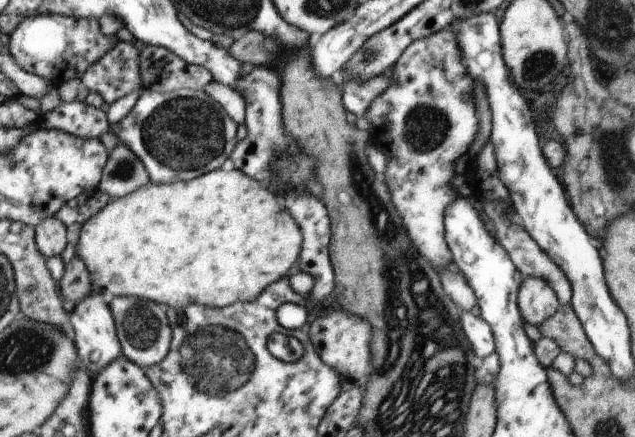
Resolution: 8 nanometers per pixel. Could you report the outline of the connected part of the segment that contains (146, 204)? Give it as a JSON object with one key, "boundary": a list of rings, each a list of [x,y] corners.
{"boundary":[[[231,169],[212,170],[202,174],[193,180],[172,182],[171,184],[147,183],[143,188],[137,188],[135,192],[127,194],[123,198],[110,200],[95,216],[91,216],[87,222],[81,225],[74,256],[83,260],[83,264],[89,273],[90,290],[97,294],[111,294],[111,296],[135,296],[143,300],[159,303],[168,308],[183,308],[189,304],[199,304],[209,307],[224,307],[234,302],[253,302],[267,286],[273,282],[287,278],[290,271],[298,264],[299,250],[301,249],[301,232],[299,227],[287,214],[282,200],[264,182],[257,181],[246,175],[244,171]]]}

